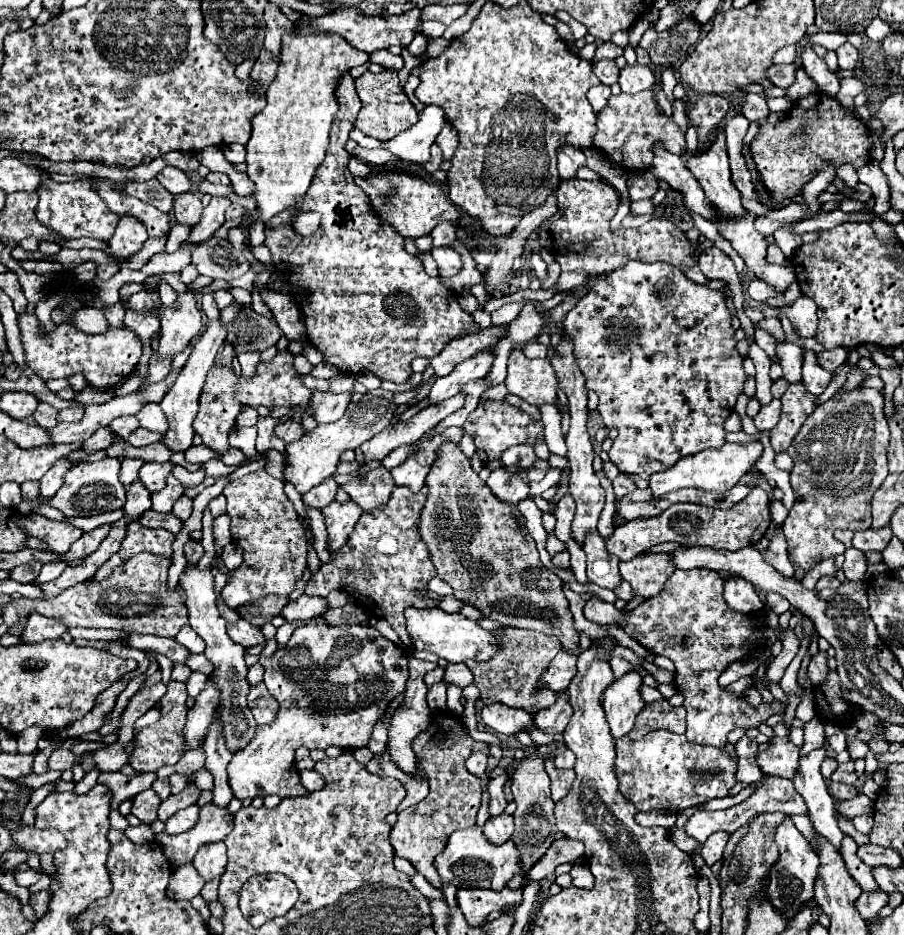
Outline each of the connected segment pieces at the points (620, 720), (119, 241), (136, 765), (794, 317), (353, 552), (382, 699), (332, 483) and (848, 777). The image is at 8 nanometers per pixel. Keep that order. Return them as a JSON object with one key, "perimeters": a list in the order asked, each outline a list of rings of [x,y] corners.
{"perimeters":[[[[627,671],[623,677],[615,679],[603,693],[603,709],[611,735],[615,739],[627,735],[633,729],[633,721],[645,705],[641,697],[641,685],[641,675],[637,671]]],[[[121,217],[107,245],[115,257],[131,257],[143,247],[147,237],[149,235],[141,221],[135,221],[133,217]]],[[[169,681],[167,693],[163,695],[161,717],[157,723],[141,729],[135,737],[135,749],[131,757],[131,767],[139,773],[157,771],[163,765],[175,765],[183,757],[183,721],[187,715],[187,687],[181,681]]],[[[801,295],[795,303],[785,305],[785,307],[771,307],[769,303],[749,299],[749,307],[759,309],[765,317],[777,317],[779,319],[781,315],[785,315],[793,323],[793,327],[797,327],[801,337],[815,337],[817,305],[815,305],[815,301],[811,301],[805,295]]],[[[395,487],[387,507],[375,509],[375,513],[363,513],[357,521],[347,545],[333,553],[331,563],[323,563],[315,573],[311,583],[307,585],[307,595],[327,597],[331,589],[345,589],[355,599],[369,601],[371,609],[379,619],[385,619],[399,635],[399,639],[411,647],[411,639],[405,631],[403,609],[407,605],[415,607],[435,607],[439,595],[429,593],[429,601],[423,601],[415,595],[417,589],[427,589],[431,577],[435,577],[435,567],[429,559],[427,547],[423,545],[417,525],[419,511],[423,509],[423,501],[427,497],[427,489],[419,493],[411,493],[409,489]]],[[[309,621],[295,629],[289,643],[269,657],[259,657],[265,667],[265,685],[279,701],[279,717],[271,725],[259,725],[255,741],[247,749],[233,755],[227,765],[229,785],[237,799],[255,799],[267,795],[297,797],[307,793],[299,783],[295,767],[295,751],[303,746],[309,750],[325,750],[329,746],[365,747],[369,743],[373,725],[385,713],[389,701],[405,691],[409,677],[409,655],[393,641],[385,639],[375,627],[369,625],[327,625],[325,621]]],[[[327,477],[327,481],[323,481],[321,485],[315,485],[313,489],[309,489],[307,493],[303,493],[303,501],[309,505],[309,507],[317,507],[321,509],[323,505],[329,505],[333,499],[335,499],[335,493],[337,493],[339,485],[337,481],[331,477]]],[[[853,761],[841,763],[841,765],[837,767],[837,771],[831,775],[831,779],[833,779],[833,781],[839,781],[839,783],[849,783],[849,785],[853,785],[853,783],[857,781],[857,773],[855,773]]]]}

